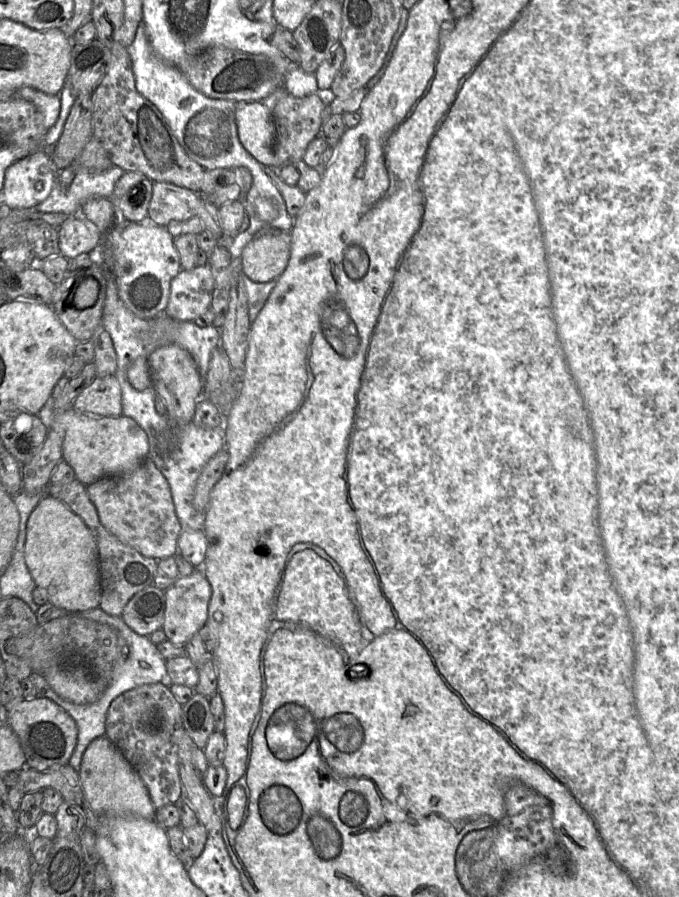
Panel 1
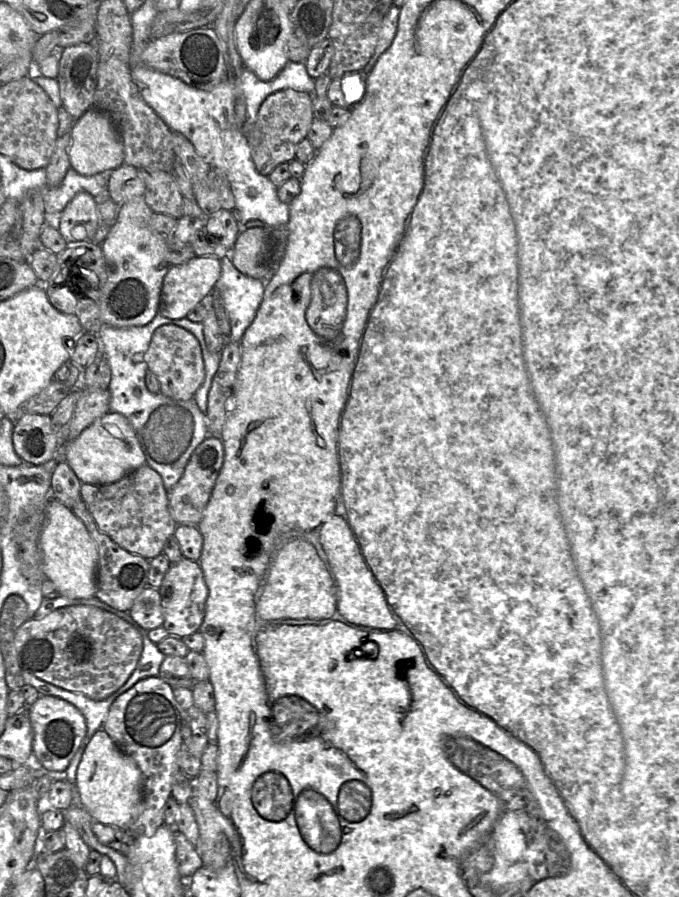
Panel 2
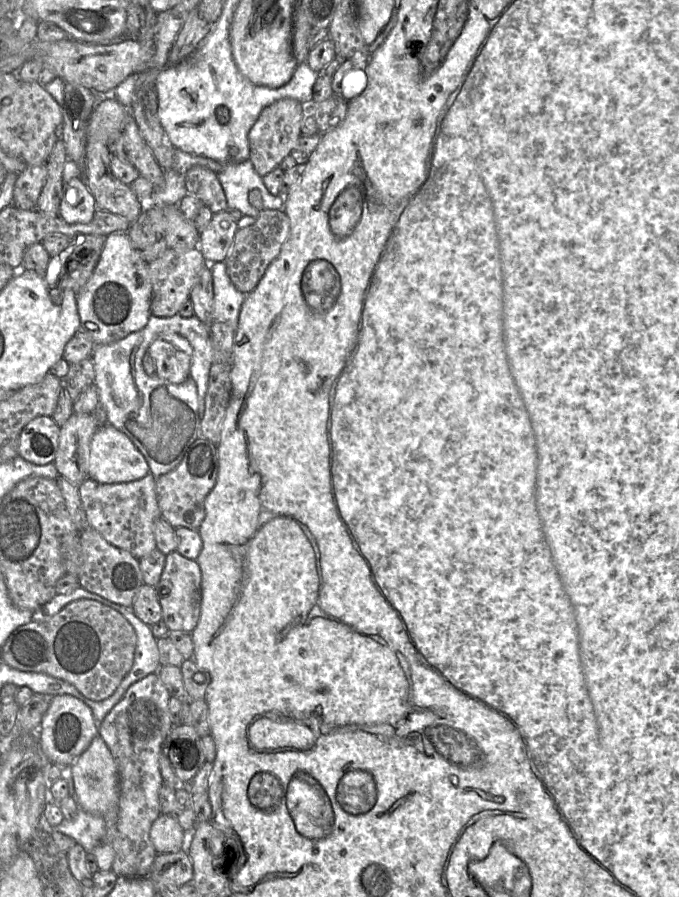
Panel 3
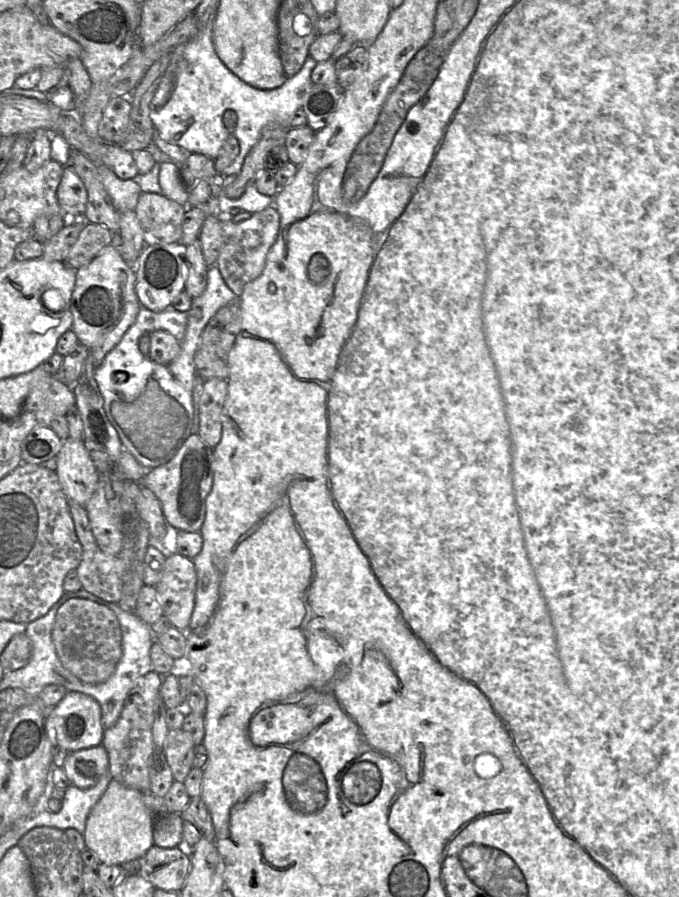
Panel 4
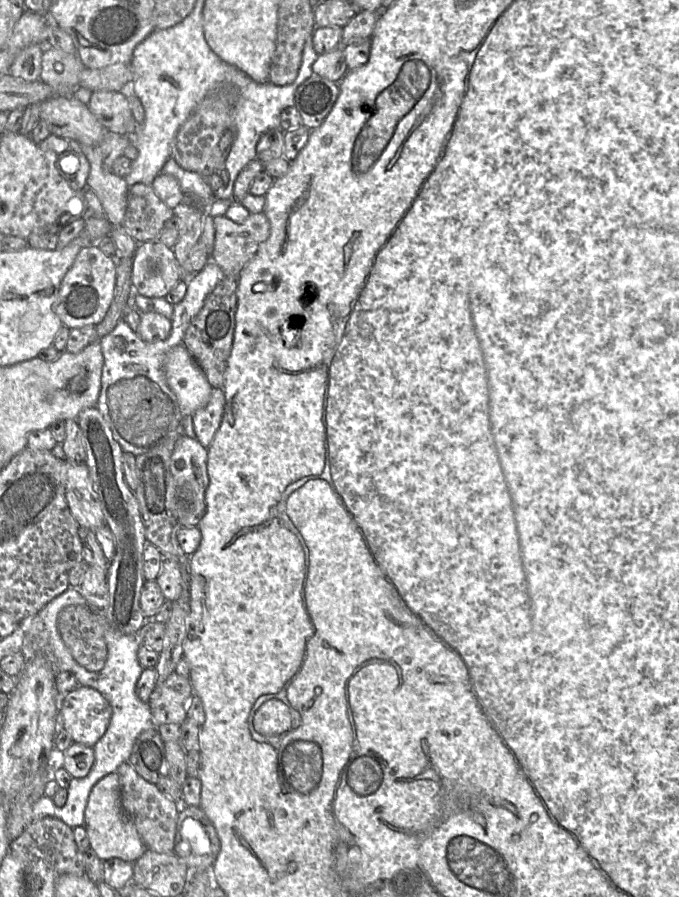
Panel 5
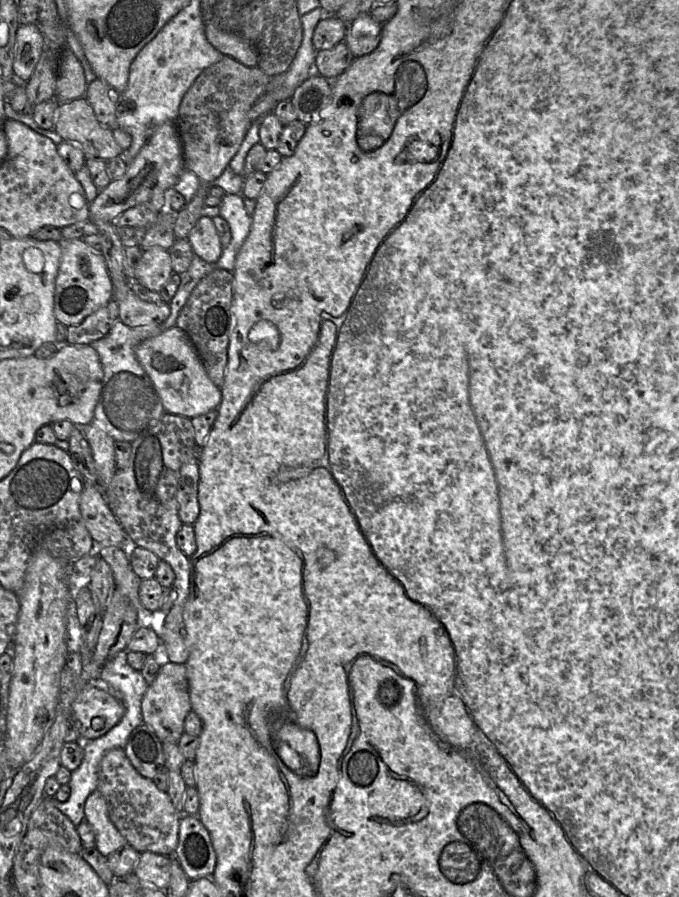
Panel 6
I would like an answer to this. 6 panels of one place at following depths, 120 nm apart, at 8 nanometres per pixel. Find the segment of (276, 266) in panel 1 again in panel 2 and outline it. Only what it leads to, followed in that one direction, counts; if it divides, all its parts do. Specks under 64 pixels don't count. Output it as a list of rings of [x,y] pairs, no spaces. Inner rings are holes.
[[[267,226],[241,232],[230,252],[236,269],[258,280],[267,280],[272,274],[273,230]]]

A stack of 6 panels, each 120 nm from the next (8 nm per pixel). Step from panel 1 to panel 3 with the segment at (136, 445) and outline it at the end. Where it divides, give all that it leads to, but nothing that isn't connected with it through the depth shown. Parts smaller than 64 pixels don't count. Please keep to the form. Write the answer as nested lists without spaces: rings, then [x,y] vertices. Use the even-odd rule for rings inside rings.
[[[110,423],[99,426],[90,442],[88,478],[101,484],[124,483],[150,473],[149,466],[129,437]]]

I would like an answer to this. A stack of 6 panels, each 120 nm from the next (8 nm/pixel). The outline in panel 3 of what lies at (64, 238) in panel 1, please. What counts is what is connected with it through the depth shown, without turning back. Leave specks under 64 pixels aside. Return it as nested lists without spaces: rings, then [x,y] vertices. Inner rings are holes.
[[[72,178],[67,184],[63,183],[59,217],[68,224],[87,224],[92,221],[97,205],[93,194],[87,188],[84,178]]]

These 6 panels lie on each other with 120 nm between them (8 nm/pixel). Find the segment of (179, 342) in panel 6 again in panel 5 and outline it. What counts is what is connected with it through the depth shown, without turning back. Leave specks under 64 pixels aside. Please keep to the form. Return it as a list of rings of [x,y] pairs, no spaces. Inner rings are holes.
[[[184,344],[173,347],[166,354],[163,369],[183,417],[207,405],[213,387]]]

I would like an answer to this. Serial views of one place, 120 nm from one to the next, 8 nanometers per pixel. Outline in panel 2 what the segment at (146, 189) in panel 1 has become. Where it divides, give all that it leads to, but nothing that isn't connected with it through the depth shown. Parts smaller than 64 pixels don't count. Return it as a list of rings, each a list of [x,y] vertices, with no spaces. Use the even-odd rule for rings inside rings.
[[[122,164],[111,171],[108,195],[117,204],[123,205],[136,197],[144,197],[145,184],[139,169]]]

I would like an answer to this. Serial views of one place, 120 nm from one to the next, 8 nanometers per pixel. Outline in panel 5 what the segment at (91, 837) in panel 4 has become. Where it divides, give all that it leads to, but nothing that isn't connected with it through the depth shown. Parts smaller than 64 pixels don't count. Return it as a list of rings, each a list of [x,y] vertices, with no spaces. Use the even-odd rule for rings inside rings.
[[[113,772],[100,779],[92,788],[85,809],[84,827],[92,848],[102,860],[119,858],[134,863],[147,850],[134,824],[121,806],[119,776]]]

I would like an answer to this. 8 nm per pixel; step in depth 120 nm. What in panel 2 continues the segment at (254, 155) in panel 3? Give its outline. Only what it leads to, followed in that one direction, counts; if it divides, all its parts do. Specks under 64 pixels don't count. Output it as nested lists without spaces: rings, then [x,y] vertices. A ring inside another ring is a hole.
[[[284,89],[267,96],[261,104],[256,120],[247,124],[247,140],[251,157],[258,173],[268,176],[278,165],[295,159],[297,145],[307,137],[312,125],[314,95]]]

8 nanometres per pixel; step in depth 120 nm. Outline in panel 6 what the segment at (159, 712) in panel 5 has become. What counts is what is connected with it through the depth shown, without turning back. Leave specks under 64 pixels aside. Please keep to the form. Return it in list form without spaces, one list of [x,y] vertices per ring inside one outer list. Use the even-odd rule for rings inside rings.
[[[165,661],[154,681],[148,685],[141,701],[144,723],[150,726],[161,742],[177,743],[184,733],[184,721],[192,710],[185,664]]]

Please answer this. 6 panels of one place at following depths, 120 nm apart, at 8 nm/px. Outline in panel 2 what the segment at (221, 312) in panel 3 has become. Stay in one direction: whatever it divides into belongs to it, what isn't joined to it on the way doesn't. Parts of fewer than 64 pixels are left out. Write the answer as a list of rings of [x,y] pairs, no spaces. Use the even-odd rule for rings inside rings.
[[[230,255],[218,257],[221,275],[215,290],[223,301],[230,321],[231,332],[226,339],[240,342],[262,301],[266,281],[244,275],[235,268]]]

